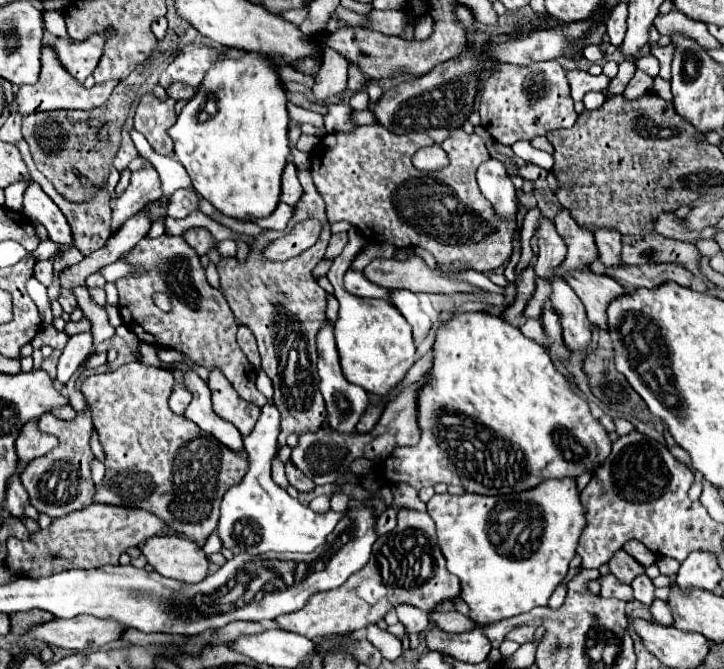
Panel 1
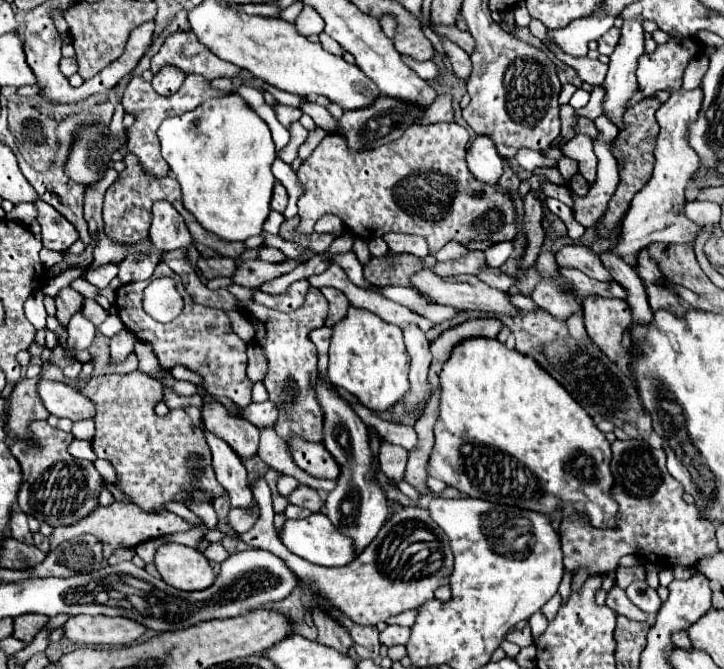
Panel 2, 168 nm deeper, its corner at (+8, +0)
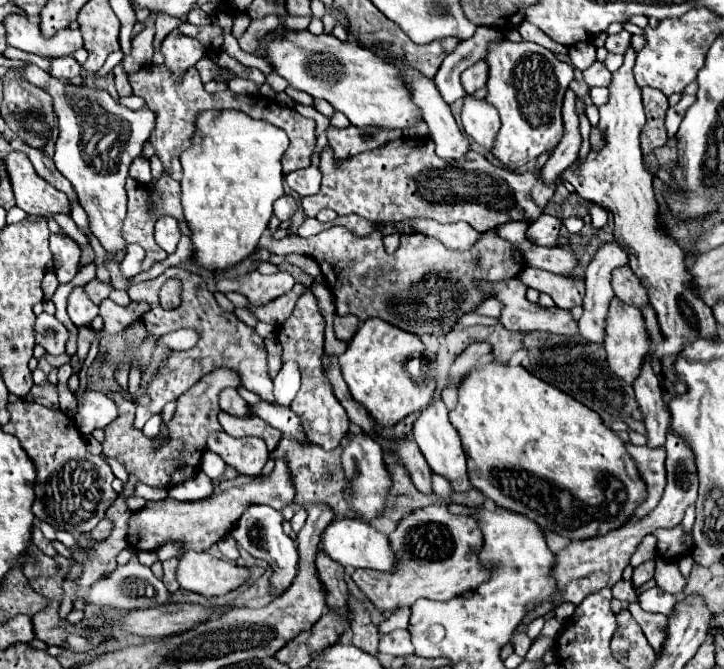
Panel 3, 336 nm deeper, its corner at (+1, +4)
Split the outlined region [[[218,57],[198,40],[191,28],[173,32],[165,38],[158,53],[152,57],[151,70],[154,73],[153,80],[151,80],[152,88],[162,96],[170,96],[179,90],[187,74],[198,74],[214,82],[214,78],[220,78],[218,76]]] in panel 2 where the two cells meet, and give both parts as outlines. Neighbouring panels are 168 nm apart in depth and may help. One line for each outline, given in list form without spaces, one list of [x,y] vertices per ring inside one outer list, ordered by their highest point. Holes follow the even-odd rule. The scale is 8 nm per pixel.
[[[193,31],[173,32],[165,38],[158,53],[152,57],[151,70],[158,72],[164,66],[173,65],[187,74],[198,74],[212,82],[218,79],[217,54],[207,49]]]
[[[167,65],[154,73],[152,88],[162,96],[170,96],[179,90],[186,78],[186,73],[176,66]]]

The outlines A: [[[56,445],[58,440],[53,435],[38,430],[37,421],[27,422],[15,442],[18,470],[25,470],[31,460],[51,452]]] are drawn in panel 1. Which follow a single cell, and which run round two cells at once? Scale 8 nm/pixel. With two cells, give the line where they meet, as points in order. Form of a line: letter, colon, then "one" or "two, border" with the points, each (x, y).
A: one

